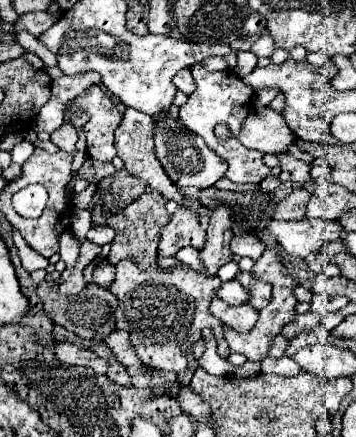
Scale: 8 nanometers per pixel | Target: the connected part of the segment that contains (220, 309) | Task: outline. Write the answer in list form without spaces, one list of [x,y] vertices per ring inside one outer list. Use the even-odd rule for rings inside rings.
[[[213,299],[211,301],[211,307],[209,311],[219,319],[223,321],[225,325],[233,327],[235,331],[249,331],[255,323],[257,323],[257,309],[253,309],[251,305],[243,303],[243,305],[227,305],[225,301],[221,299]]]

